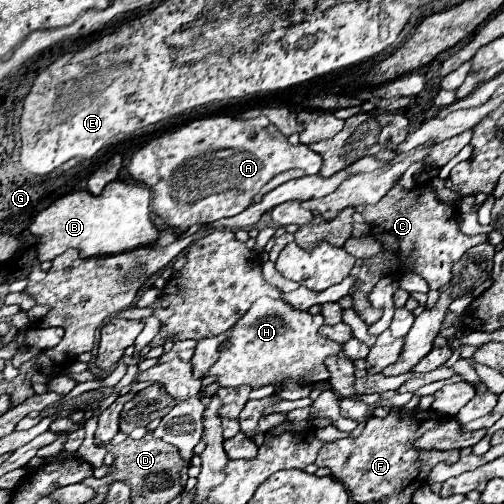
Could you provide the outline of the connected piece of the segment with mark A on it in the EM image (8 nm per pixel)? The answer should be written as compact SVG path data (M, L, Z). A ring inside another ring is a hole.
M207 116L193 120L175 132L157 136L145 146L137 148L127 164L127 172L137 184L143 184L153 192L151 210L163 218L169 228L185 232L189 226L213 224L221 218L243 212L249 204L253 204L253 198L259 194L261 186L265 186L273 176L291 168L301 168L307 170L307 174L317 174L321 164L323 162L319 154L311 152L305 144L291 146L289 140L267 118L239 120L231 116Z

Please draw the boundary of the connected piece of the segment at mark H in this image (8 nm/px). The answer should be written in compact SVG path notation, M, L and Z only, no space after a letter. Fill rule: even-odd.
M259 298L251 310L231 328L231 334L227 338L225 348L219 352L219 360L211 366L209 376L217 376L221 386L251 386L251 388L261 388L265 384L271 384L275 388L285 388L289 384L315 384L323 382L329 378L329 370L325 366L325 358L331 354L341 352L341 344L323 338L317 330L323 326L321 314L309 314L291 308L283 300L271 300L271 298Z

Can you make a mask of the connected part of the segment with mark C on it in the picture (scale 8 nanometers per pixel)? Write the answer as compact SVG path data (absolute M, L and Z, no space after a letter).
M397 180L397 184L387 192L387 196L381 198L381 200L379 200L377 204L373 204L373 206L365 206L365 210L361 212L361 216L363 216L363 220L365 220L365 224L371 226L371 232L369 232L369 234L371 234L375 240L381 240L385 250L392 252L381 252L381 260L388 258L387 256L383 256L383 254L389 254L390 259L393 257L397 259L397 261L388 261L393 264L390 268L371 273L369 265L374 262L381 262L374 261L379 260L379 254L377 254L377 256L373 256L370 260L365 260L363 266L361 266L361 270L359 270L359 274L357 274L357 280L361 280L361 284L357 284L357 288L353 288L353 292L351 292L353 310L363 318L363 322L365 322L367 326L375 324L375 322L381 318L381 314L383 314L381 308L373 308L373 306L369 304L369 294L371 294L371 290L375 288L375 284L377 284L383 276L412 271L415 274L419 274L423 280L427 280L427 284L429 284L431 290L439 290L443 284L447 284L447 282L451 280L451 266L453 266L471 246L477 246L477 244L481 244L481 242L487 240L485 234L477 234L477 236L467 236L467 234L463 234L463 232L459 230L459 220L457 220L457 218L459 218L459 210L457 210L457 206L455 206L455 204L445 204L445 202L441 202L441 200L437 198L435 188L433 188L431 184L425 184L425 186L421 186L421 188L413 188L413 192L409 192L409 190L403 192L401 182Z

